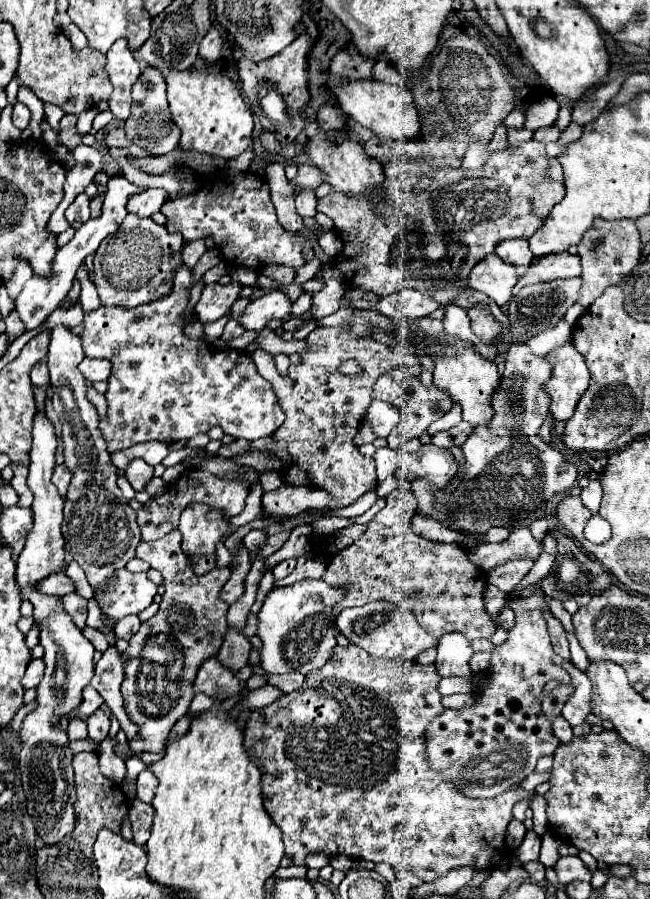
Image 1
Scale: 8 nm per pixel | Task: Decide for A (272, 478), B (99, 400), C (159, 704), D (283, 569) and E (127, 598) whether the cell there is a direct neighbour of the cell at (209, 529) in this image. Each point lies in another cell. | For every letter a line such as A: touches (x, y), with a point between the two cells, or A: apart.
A: apart
B: apart
C: touches (180, 541)
D: apart
E: apart

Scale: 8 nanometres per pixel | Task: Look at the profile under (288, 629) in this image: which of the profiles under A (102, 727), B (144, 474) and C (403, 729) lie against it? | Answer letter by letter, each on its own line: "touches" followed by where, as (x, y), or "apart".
A: apart
B: apart
C: touches (324, 663)

